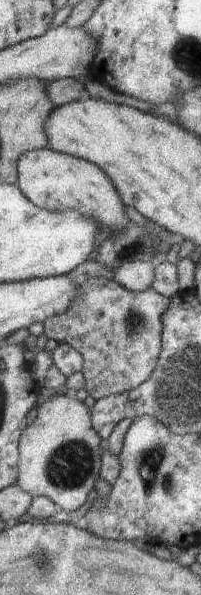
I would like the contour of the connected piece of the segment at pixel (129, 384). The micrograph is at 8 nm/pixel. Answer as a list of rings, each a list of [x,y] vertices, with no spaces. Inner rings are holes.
[[[89,277],[78,285],[77,302],[62,316],[44,323],[44,334],[75,348],[83,358],[85,388],[92,398],[133,391],[153,375],[162,350],[162,314],[170,300],[156,290],[134,292],[115,280]]]

